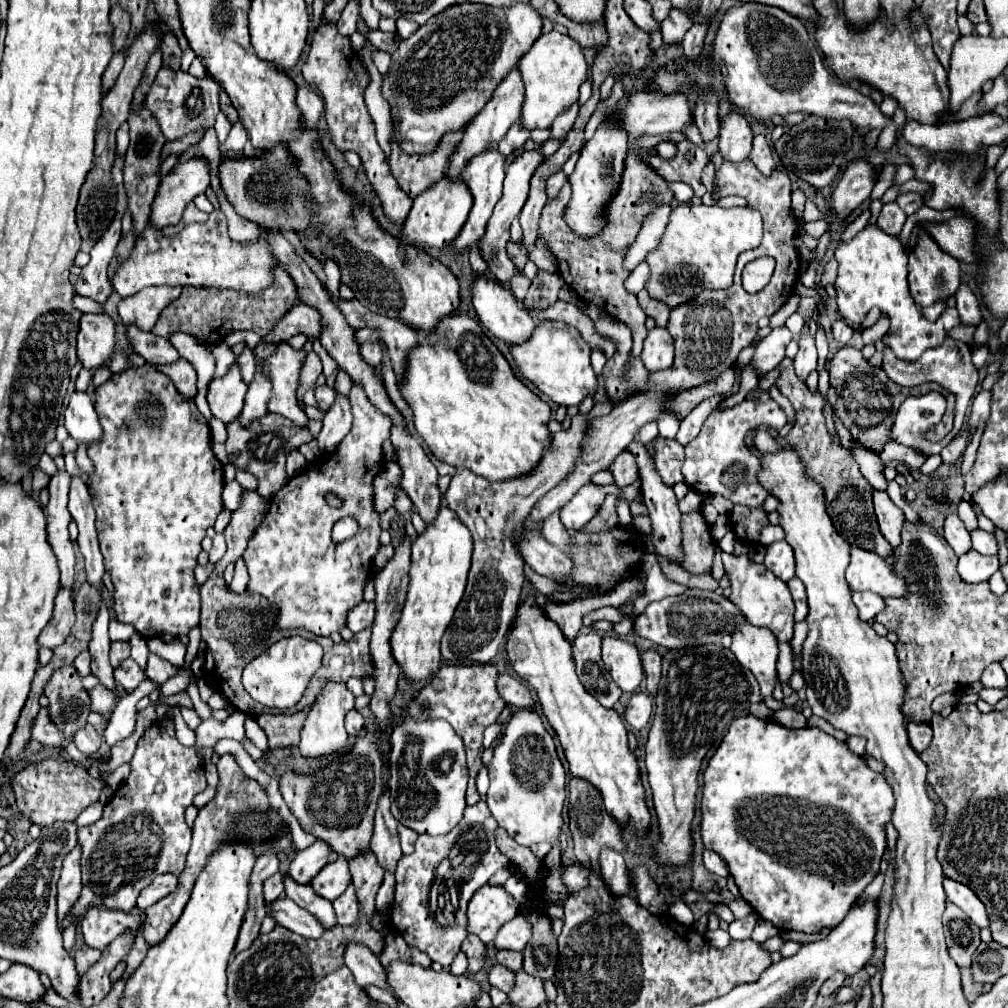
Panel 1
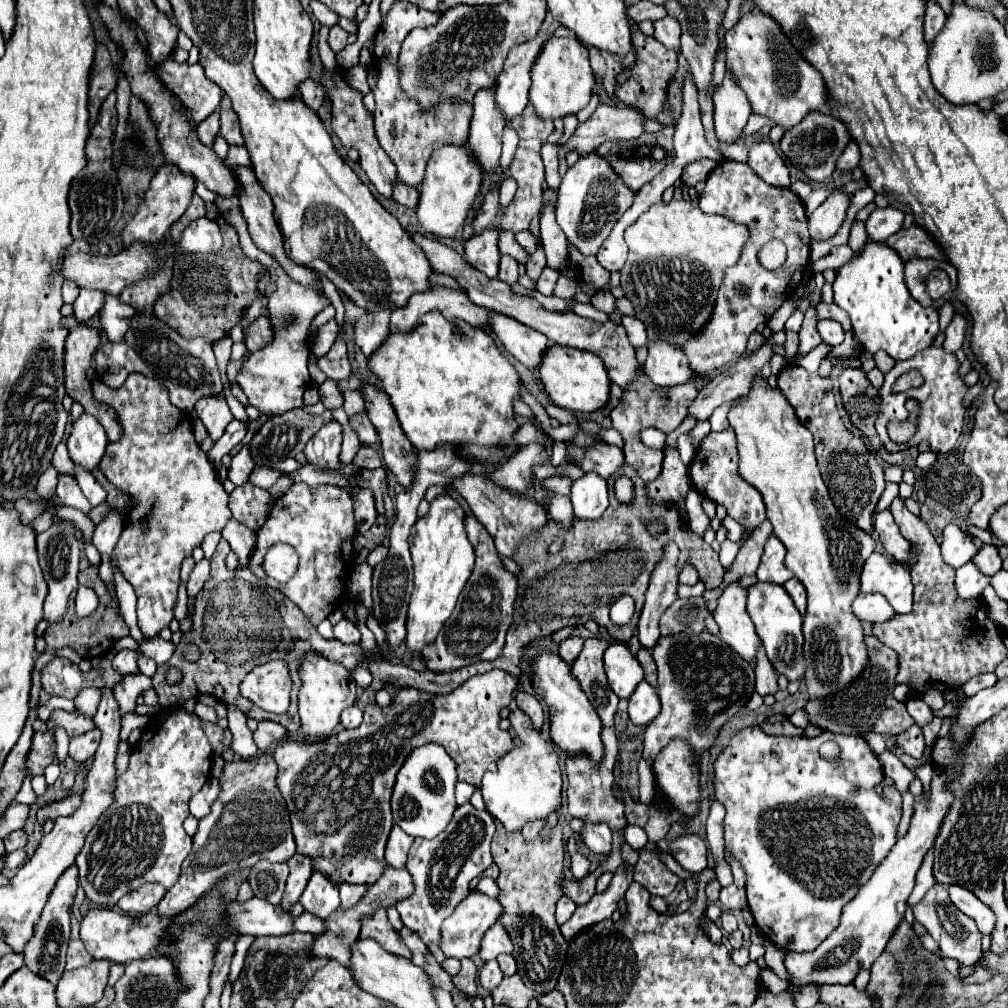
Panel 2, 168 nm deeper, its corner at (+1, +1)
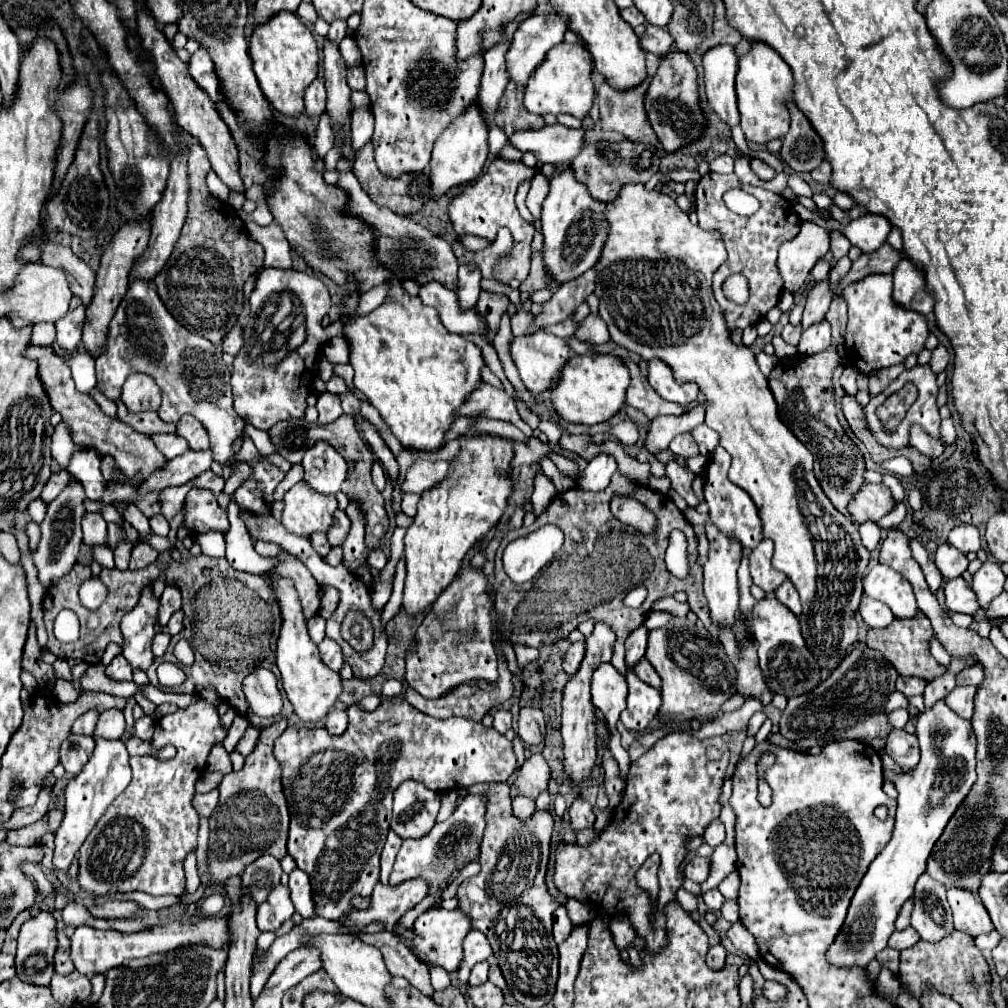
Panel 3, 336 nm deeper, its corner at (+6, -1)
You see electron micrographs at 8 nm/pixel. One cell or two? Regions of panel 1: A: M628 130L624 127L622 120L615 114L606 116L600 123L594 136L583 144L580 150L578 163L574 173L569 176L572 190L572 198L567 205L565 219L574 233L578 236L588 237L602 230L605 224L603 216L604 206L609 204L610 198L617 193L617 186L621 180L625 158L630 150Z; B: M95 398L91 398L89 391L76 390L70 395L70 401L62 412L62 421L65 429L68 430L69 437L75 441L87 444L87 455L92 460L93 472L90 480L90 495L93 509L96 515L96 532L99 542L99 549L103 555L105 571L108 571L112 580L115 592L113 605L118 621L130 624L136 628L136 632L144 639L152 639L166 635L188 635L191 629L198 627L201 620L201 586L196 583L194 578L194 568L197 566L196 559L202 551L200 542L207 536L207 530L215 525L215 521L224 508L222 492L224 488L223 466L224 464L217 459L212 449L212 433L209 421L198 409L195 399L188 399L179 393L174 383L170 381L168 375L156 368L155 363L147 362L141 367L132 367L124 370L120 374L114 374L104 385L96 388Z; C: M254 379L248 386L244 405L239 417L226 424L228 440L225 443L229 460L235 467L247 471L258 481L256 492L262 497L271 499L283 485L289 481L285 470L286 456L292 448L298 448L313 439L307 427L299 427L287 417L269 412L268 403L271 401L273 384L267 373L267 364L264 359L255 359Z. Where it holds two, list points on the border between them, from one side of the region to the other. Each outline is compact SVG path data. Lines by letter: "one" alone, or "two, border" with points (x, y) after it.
A: one
B: two, border (94, 399), (93, 407), (101, 428), (101, 437), (87, 444)
C: two, border (268, 412), (244, 425), (239, 421), (239, 415)

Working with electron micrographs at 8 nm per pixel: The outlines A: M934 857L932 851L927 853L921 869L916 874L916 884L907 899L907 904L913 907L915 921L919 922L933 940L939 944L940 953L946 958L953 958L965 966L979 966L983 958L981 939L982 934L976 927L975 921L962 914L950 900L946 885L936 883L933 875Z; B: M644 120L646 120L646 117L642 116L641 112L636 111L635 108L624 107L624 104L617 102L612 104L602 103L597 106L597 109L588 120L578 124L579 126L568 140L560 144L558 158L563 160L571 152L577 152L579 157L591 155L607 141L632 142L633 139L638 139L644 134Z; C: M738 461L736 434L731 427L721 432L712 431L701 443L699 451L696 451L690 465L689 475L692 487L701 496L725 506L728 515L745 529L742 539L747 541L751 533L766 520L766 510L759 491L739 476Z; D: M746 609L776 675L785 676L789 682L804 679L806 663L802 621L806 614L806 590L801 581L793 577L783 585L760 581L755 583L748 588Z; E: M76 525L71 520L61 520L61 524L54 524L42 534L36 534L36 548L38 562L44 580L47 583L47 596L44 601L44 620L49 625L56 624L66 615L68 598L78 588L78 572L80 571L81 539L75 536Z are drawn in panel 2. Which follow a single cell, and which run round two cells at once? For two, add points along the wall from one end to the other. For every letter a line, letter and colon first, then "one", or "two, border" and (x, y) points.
A: two, border (936, 883), (915, 905), (911, 906)
B: one
C: one
D: two, border (782, 585), (796, 610), (802, 616)
E: one

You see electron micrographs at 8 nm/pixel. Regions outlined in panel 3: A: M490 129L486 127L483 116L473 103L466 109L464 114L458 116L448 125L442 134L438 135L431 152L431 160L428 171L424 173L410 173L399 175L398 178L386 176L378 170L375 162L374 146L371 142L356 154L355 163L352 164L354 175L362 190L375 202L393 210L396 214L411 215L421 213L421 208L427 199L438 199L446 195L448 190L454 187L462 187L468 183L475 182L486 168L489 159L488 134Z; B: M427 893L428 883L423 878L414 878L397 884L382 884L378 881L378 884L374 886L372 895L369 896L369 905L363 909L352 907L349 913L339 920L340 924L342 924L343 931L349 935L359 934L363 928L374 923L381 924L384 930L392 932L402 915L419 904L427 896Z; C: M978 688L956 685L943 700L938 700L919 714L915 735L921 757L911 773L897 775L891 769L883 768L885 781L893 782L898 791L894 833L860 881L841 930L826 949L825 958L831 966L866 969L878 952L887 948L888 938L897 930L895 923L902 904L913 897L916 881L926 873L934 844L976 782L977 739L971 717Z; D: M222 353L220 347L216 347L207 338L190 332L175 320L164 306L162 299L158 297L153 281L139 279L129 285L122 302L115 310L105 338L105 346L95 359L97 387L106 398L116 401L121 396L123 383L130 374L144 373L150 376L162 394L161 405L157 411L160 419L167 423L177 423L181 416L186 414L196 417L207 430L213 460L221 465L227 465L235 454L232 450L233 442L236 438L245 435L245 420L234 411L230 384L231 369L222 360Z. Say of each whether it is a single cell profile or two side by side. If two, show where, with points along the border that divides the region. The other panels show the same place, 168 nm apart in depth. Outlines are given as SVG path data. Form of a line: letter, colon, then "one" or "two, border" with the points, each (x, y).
A: two, border (428, 171), (429, 185), (431, 198)
B: one
C: two, border (943, 699), (955, 712), (964, 718), (970, 719)
D: one

